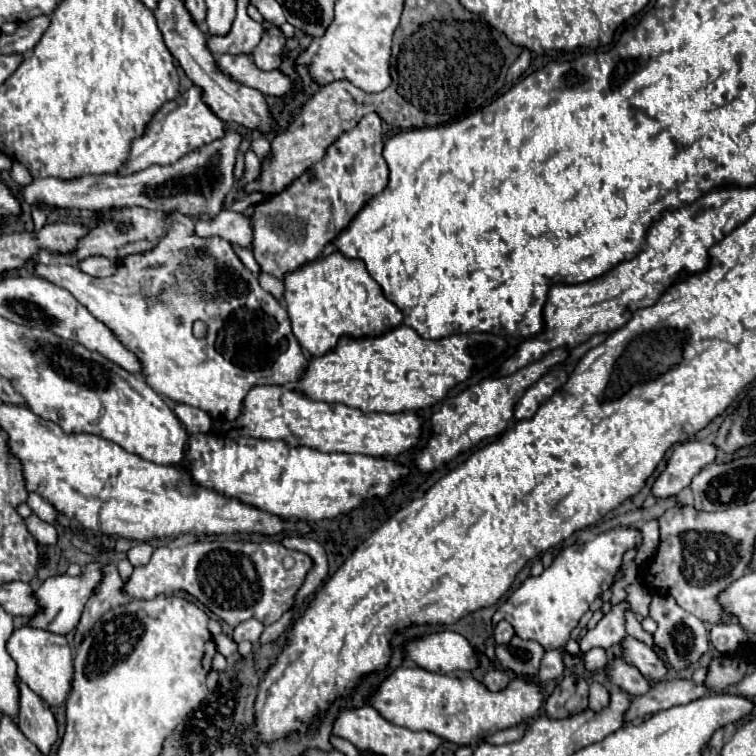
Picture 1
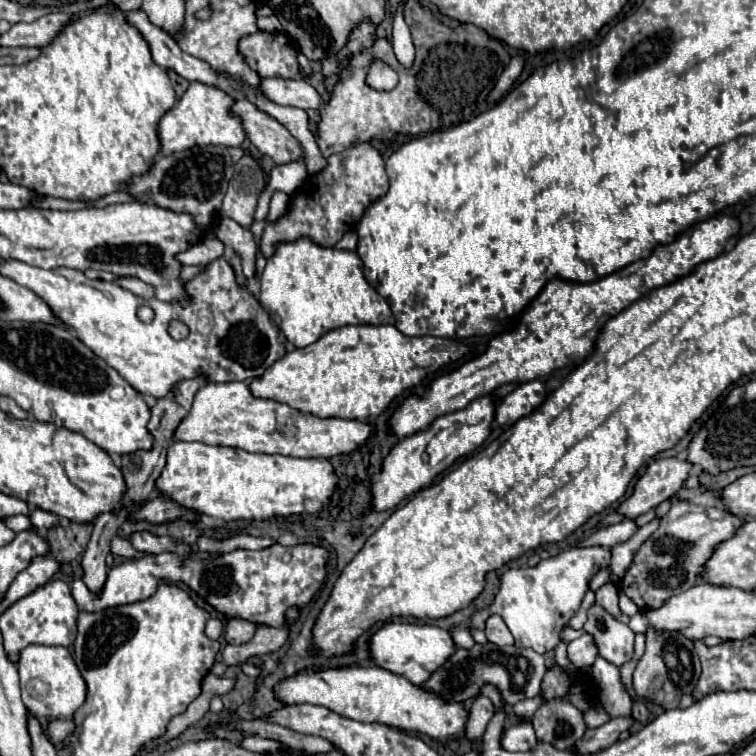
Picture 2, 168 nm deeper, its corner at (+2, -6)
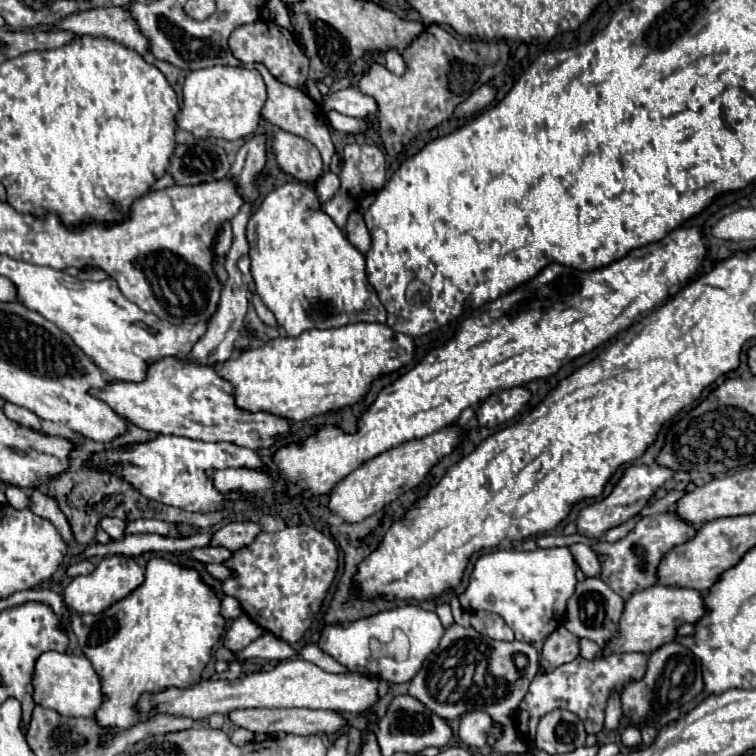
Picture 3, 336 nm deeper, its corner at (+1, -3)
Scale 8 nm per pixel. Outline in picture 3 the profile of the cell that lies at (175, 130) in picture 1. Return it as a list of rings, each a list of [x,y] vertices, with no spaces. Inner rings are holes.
[[[210,67],[210,69],[198,69],[188,73],[184,81],[184,101],[182,109],[176,115],[176,129],[178,131],[188,131],[196,139],[226,139],[226,141],[236,141],[252,135],[258,129],[260,123],[260,109],[266,101],[266,85],[256,69],[246,69],[246,67]]]

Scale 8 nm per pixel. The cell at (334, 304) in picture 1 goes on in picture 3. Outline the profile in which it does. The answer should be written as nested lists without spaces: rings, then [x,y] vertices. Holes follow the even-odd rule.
[[[292,181],[266,195],[248,221],[252,277],[264,305],[290,337],[306,329],[330,329],[358,321],[386,323],[386,309],[366,277],[364,255],[322,213],[316,189]]]

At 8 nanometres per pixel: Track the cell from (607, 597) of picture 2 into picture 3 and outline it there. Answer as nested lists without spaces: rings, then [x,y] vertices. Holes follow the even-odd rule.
[[[576,543],[576,545],[570,545],[570,551],[574,553],[574,557],[576,557],[576,561],[578,561],[578,565],[586,577],[600,577],[598,555],[588,545]]]

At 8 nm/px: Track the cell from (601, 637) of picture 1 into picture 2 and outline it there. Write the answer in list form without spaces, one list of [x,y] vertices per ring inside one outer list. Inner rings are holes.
[[[583,632],[583,636],[579,636],[577,640],[569,642],[569,646],[567,646],[567,658],[579,670],[589,668],[595,662],[595,658],[597,658],[597,646],[595,646],[593,638]]]

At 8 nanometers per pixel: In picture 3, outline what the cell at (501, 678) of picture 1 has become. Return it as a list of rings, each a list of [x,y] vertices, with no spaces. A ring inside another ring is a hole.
[[[468,711],[462,715],[458,735],[468,747],[484,747],[490,733],[494,733],[494,737],[502,735],[502,731],[492,731],[492,717],[486,711]]]

